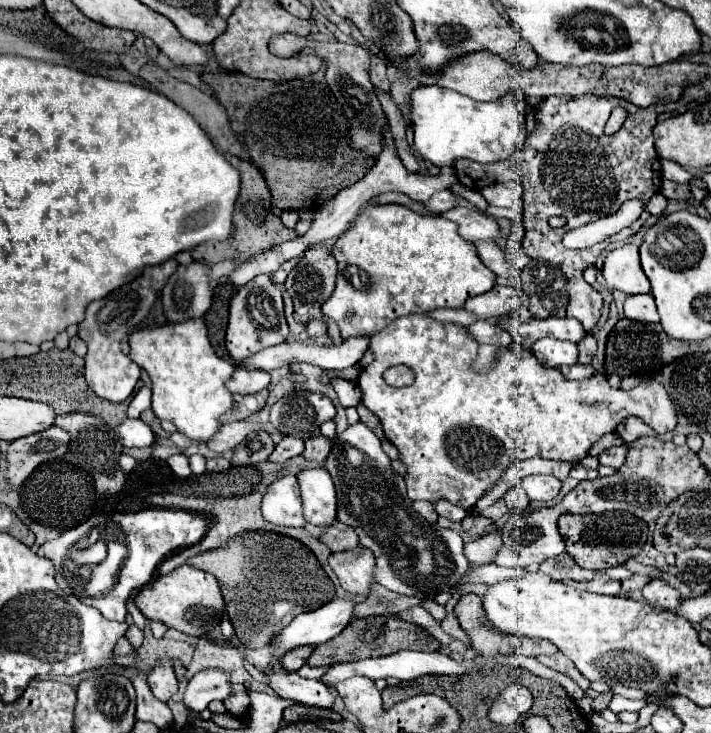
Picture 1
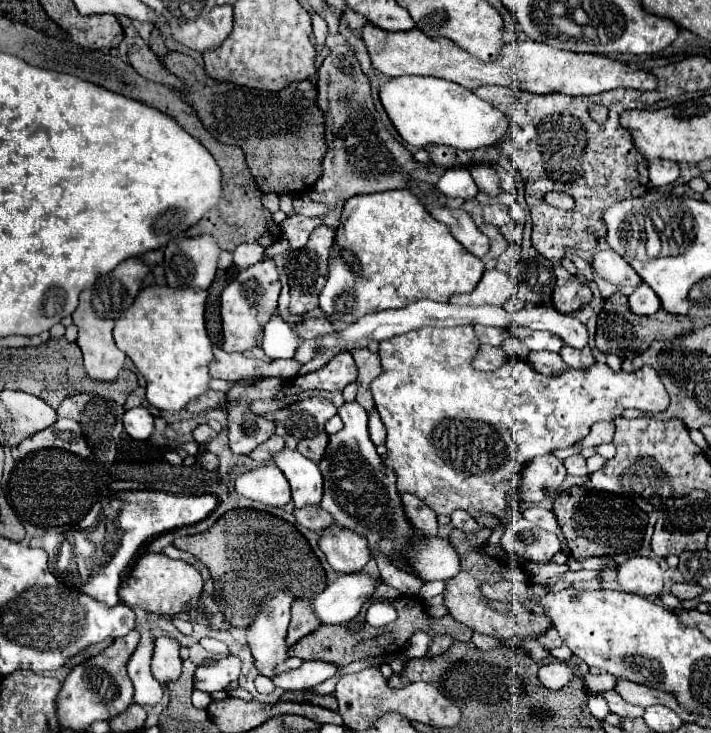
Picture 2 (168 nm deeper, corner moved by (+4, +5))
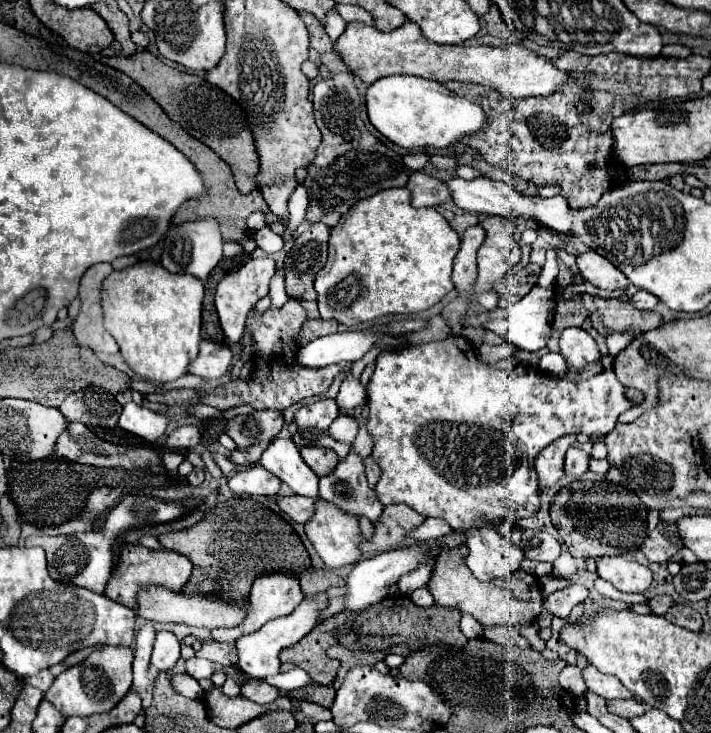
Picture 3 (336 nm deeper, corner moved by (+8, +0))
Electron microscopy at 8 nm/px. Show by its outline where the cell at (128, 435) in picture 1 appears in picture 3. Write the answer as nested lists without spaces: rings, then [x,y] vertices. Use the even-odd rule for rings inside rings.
[[[128,402],[120,414],[120,428],[124,428],[134,436],[140,436],[150,444],[154,444],[158,438],[164,436],[166,426],[168,426],[166,416],[160,416],[134,402]]]

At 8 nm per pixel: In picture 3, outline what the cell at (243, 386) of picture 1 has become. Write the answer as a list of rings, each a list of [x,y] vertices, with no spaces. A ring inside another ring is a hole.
[[[202,340],[200,354],[190,364],[188,370],[190,370],[190,374],[202,376],[202,378],[220,378],[230,370],[230,364],[232,364],[230,348]]]

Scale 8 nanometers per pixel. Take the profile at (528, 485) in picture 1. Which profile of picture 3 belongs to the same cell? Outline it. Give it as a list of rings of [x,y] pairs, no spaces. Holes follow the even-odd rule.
[[[564,436],[538,454],[534,460],[534,470],[538,472],[540,488],[554,488],[558,480],[564,476],[564,456],[566,450],[576,442],[576,436]]]

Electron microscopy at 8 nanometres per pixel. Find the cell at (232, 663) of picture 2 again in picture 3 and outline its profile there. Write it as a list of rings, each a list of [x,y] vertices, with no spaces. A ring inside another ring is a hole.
[[[320,594],[318,598],[304,598],[302,604],[290,614],[290,616],[284,616],[284,618],[276,618],[276,620],[270,620],[266,622],[258,632],[254,634],[248,634],[248,636],[242,636],[238,642],[236,642],[236,650],[238,650],[238,668],[246,674],[250,674],[252,678],[266,678],[266,676],[272,676],[272,674],[278,674],[280,672],[280,660],[278,660],[278,654],[280,650],[288,648],[288,646],[294,646],[300,638],[304,638],[316,624],[318,624],[318,612],[326,608],[326,594]]]

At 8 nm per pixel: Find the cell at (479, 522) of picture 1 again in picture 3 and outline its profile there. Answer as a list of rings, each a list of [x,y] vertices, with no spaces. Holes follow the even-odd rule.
[[[456,546],[456,548],[444,548],[436,556],[436,566],[434,574],[430,578],[428,590],[434,596],[434,602],[442,608],[454,608],[460,610],[462,614],[470,614],[476,618],[482,626],[514,626],[520,628],[526,622],[534,622],[536,616],[542,612],[542,598],[540,598],[540,588],[538,580],[524,572],[518,570],[512,576],[508,576],[504,582],[510,582],[512,594],[504,588],[498,588],[492,582],[482,582],[474,578],[470,568],[466,566],[466,556],[468,556],[468,546]]]

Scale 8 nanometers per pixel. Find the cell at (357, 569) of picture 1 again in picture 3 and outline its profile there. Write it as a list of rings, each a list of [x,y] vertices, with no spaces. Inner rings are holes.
[[[320,498],[316,500],[316,514],[314,518],[304,526],[308,540],[314,544],[318,556],[324,560],[324,564],[330,570],[348,566],[348,564],[356,564],[358,560],[362,560],[364,552],[360,550],[360,542],[362,542],[362,532],[358,526],[358,520],[346,512],[342,512],[340,508],[336,508],[330,502],[322,502]]]

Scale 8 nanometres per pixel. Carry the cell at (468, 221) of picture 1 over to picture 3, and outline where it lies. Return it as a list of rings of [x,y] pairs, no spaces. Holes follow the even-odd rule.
[[[414,172],[406,186],[412,192],[412,206],[416,208],[428,208],[428,206],[440,206],[442,202],[452,200],[452,194],[444,180],[432,178],[422,172]]]

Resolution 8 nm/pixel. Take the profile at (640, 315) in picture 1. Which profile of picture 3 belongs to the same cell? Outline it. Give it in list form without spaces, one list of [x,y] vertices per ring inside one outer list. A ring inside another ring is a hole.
[[[638,290],[630,300],[638,310],[654,310],[658,306],[658,298],[654,298],[654,294],[646,290]]]

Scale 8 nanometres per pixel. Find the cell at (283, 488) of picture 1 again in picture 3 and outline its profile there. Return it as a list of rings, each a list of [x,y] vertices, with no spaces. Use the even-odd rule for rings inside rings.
[[[260,464],[234,474],[228,486],[238,496],[278,496],[280,492],[280,480]]]

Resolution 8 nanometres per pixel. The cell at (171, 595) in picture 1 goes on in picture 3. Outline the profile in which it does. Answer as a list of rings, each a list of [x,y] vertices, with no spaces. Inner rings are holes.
[[[124,544],[120,550],[120,560],[106,584],[106,596],[114,602],[120,602],[132,610],[138,610],[138,592],[146,590],[148,586],[162,586],[172,592],[182,592],[186,582],[190,580],[192,564],[186,556],[172,552],[172,550],[150,550],[144,546]]]

